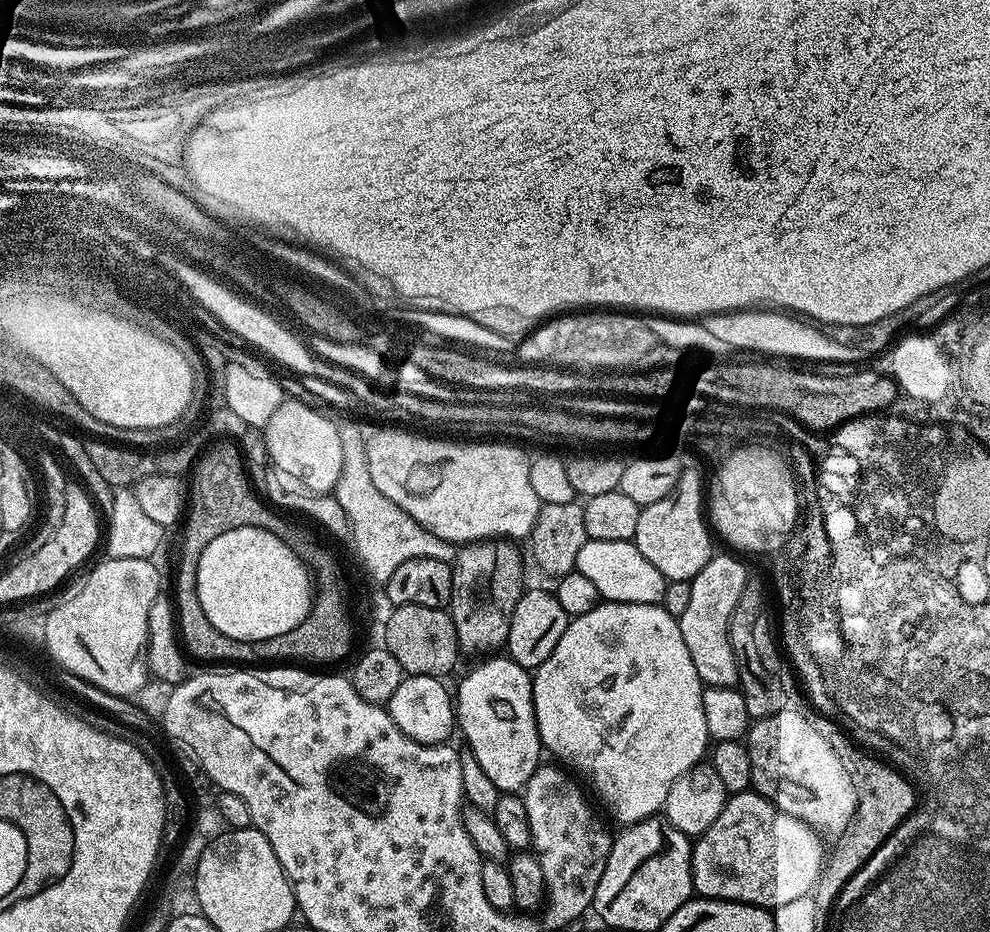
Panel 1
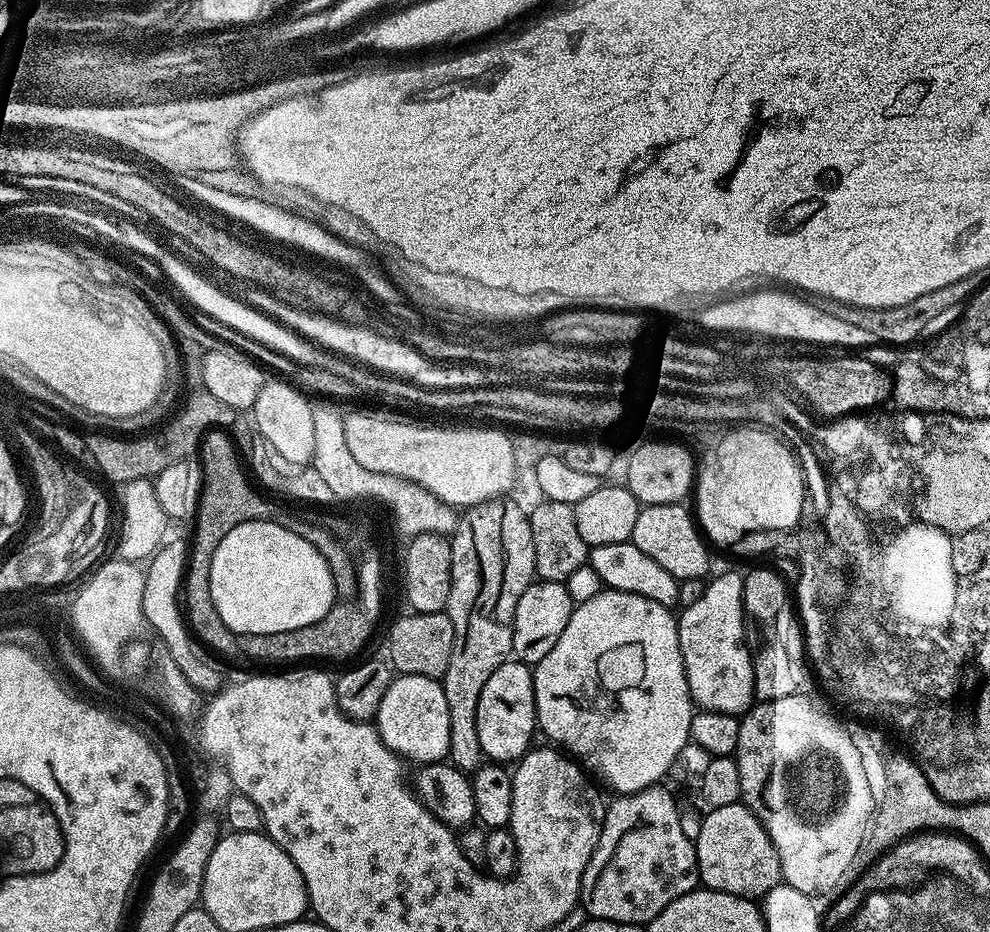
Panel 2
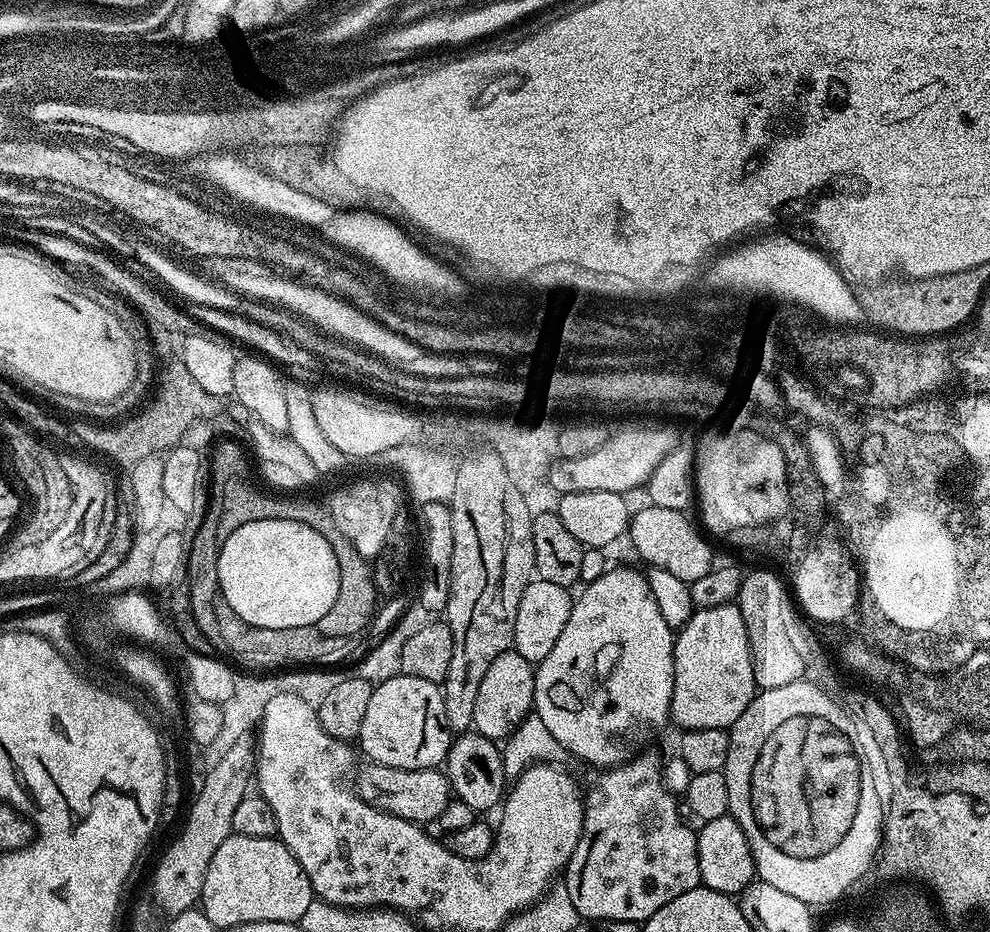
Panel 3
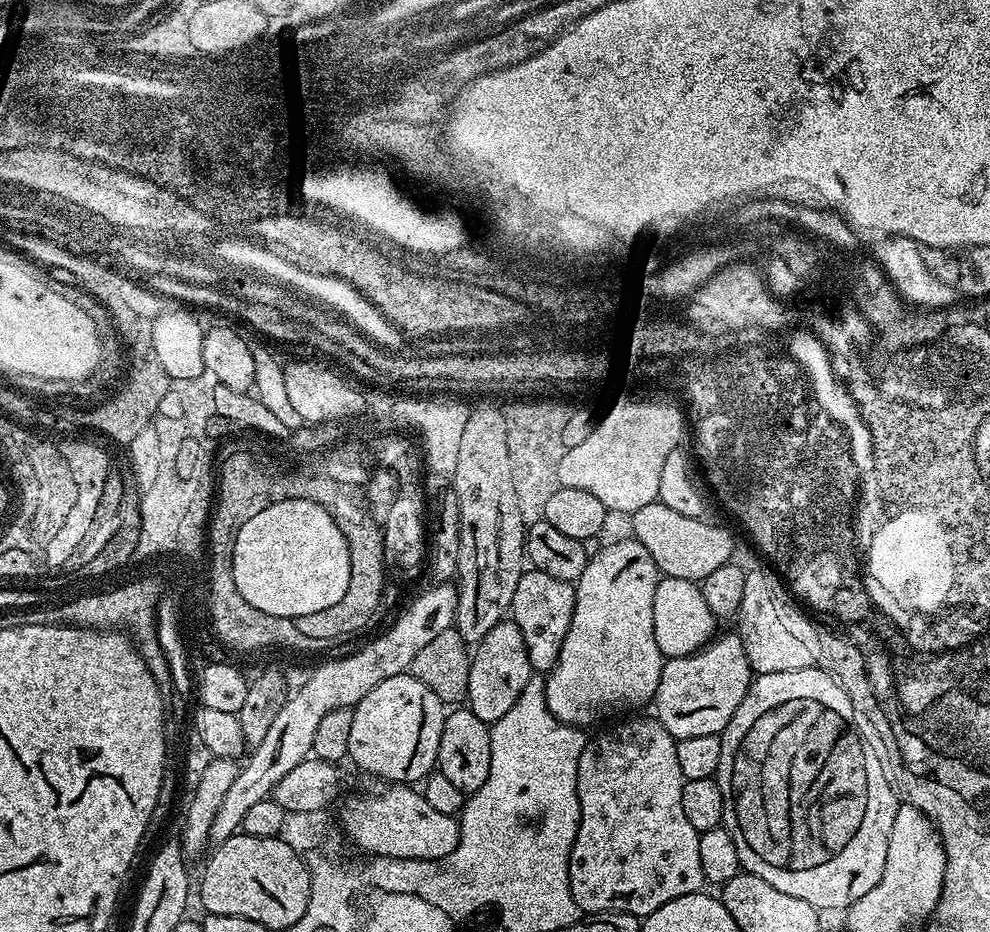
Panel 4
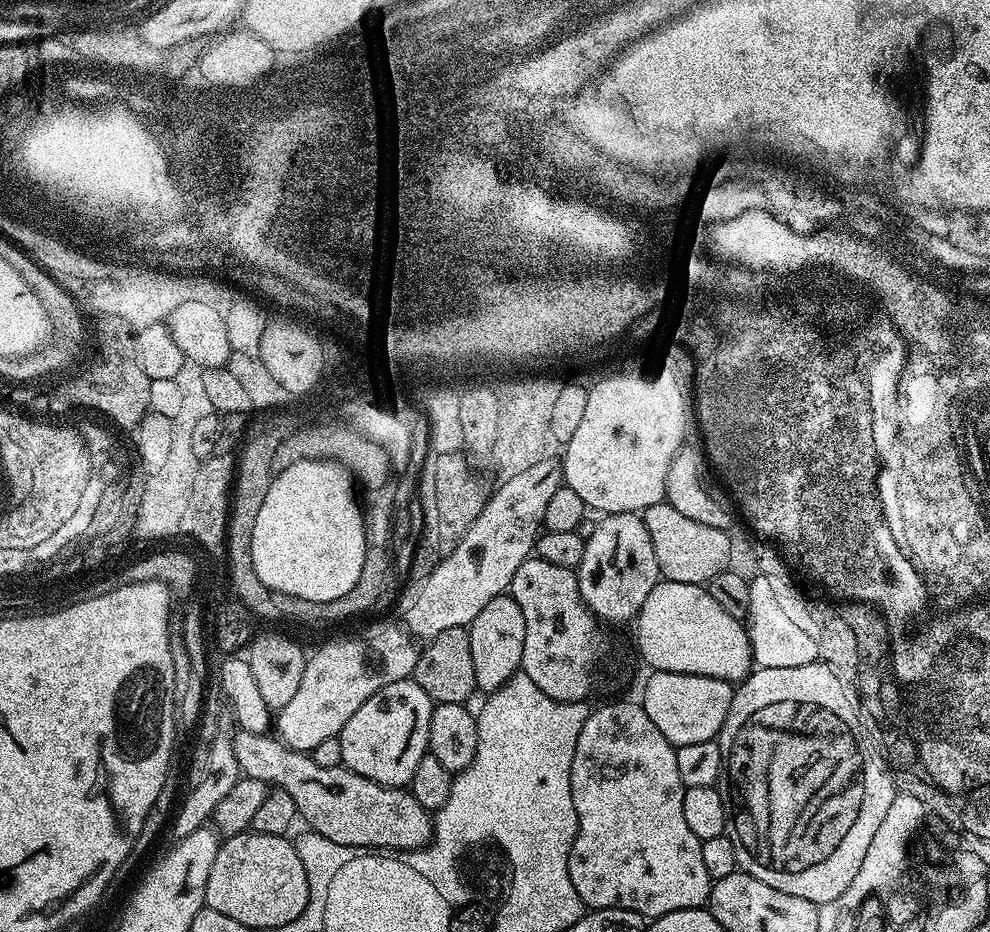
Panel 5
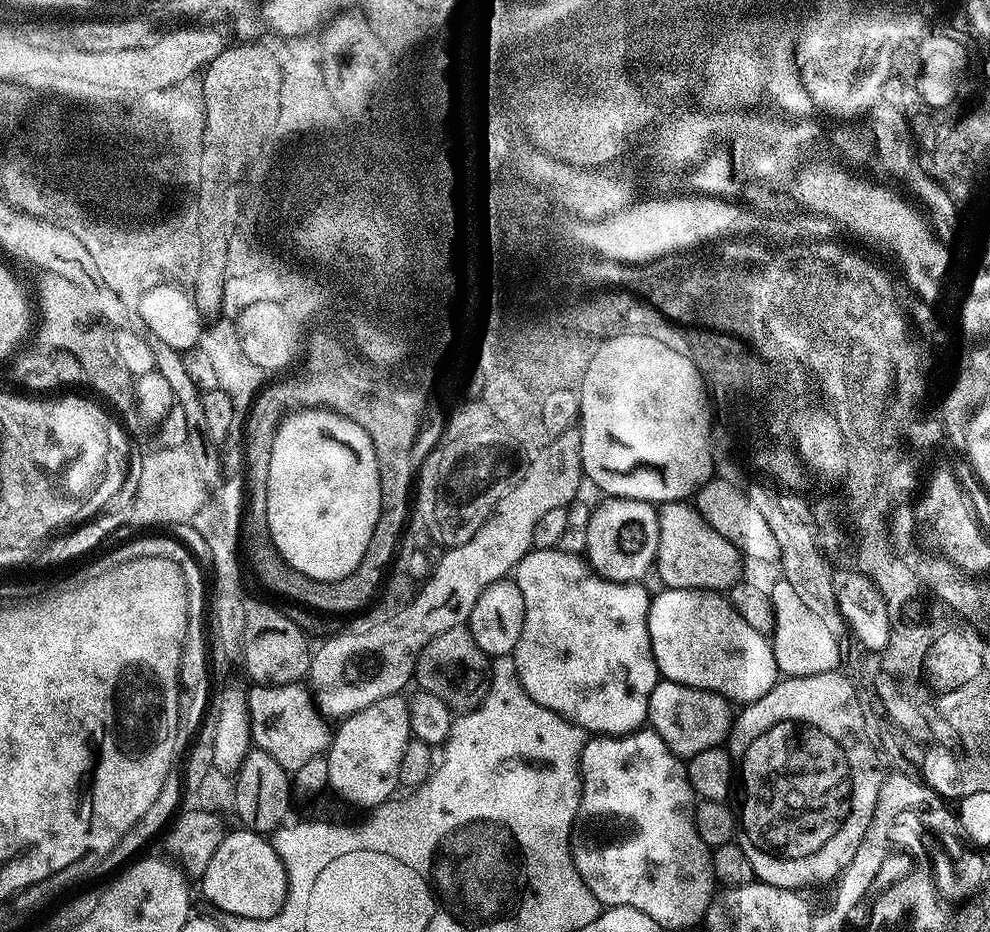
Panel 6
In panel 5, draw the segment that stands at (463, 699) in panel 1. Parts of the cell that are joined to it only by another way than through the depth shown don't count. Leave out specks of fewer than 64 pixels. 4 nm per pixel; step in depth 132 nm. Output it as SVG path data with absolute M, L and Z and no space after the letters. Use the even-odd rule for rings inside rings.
M511 594L490 598L474 617L466 631L470 638L470 654L474 657L476 687L487 694L501 688L515 672L521 671L522 646L526 642L526 618L522 618L522 606L514 602Z

